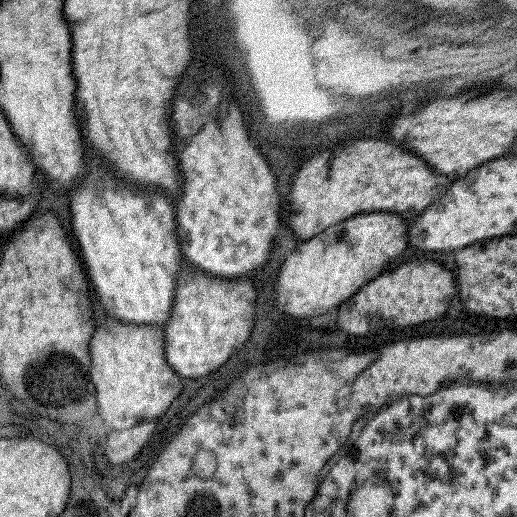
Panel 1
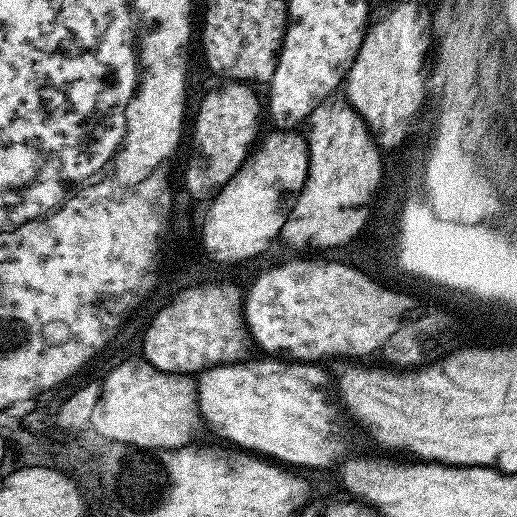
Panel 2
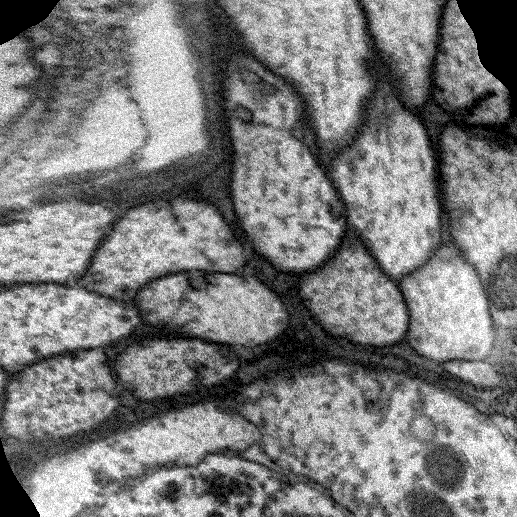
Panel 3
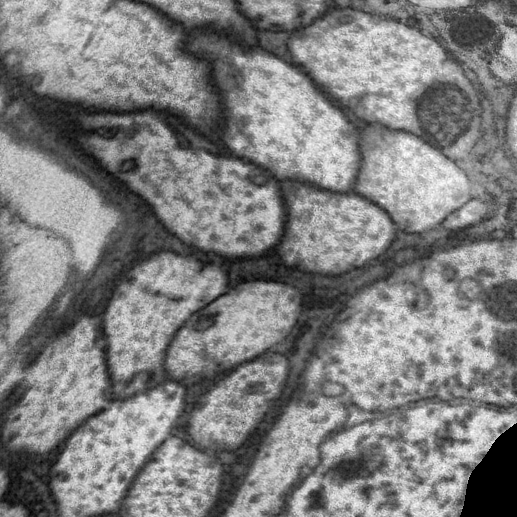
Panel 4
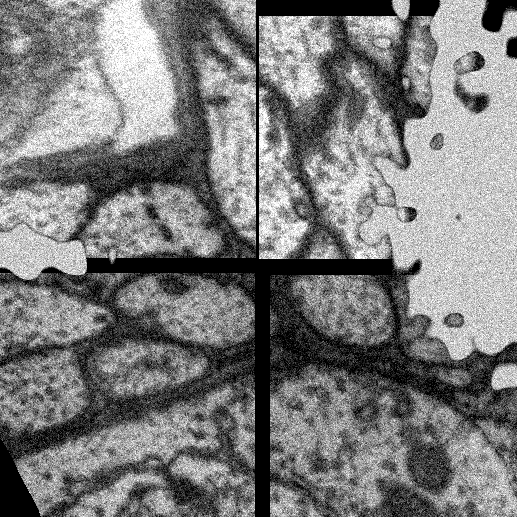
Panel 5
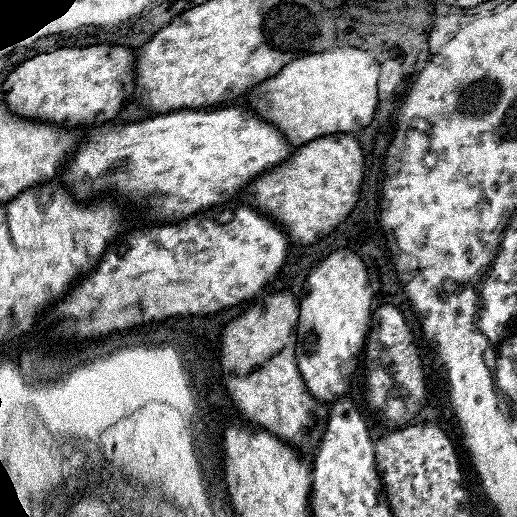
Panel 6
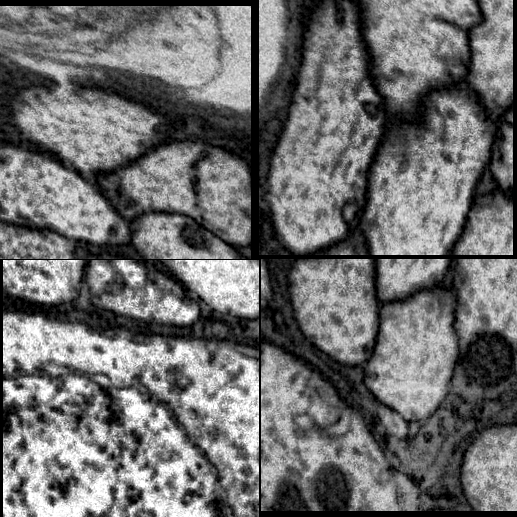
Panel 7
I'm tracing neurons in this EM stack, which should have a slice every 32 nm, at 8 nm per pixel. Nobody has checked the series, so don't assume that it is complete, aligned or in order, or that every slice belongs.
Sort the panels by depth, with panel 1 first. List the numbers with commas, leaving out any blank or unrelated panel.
1, 2, 3, 4, 5, 6, 7

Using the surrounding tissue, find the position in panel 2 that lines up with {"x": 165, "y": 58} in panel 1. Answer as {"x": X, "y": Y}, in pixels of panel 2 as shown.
{"x": 462, "y": 371}

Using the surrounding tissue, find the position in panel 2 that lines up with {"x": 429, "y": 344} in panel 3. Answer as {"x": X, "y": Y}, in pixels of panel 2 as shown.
{"x": 128, "y": 376}

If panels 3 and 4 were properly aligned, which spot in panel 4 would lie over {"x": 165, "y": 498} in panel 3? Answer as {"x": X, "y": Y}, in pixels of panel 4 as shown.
{"x": 317, "y": 508}

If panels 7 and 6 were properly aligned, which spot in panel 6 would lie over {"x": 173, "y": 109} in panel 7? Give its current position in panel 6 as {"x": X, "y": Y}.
{"x": 208, "y": 422}

